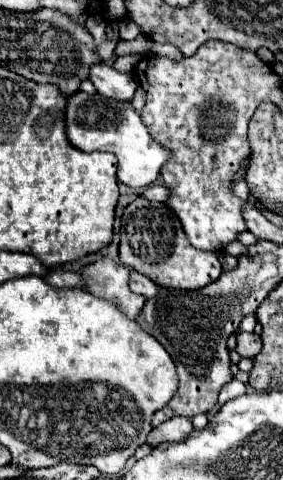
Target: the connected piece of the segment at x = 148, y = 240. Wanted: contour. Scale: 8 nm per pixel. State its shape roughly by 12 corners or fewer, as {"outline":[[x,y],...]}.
{"outline":[[138,197],[122,215],[120,263],[160,287],[202,289],[216,253]]}

